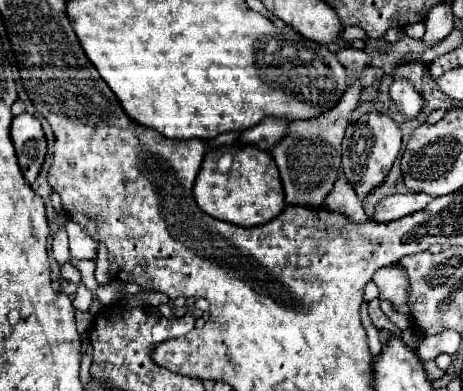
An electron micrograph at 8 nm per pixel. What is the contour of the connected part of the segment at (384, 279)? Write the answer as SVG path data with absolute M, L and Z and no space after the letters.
M390 264L390 266L378 268L372 282L380 290L380 296L378 296L380 300L388 300L398 312L410 316L410 308L408 308L410 280L408 280L408 274L406 274L404 266Z

